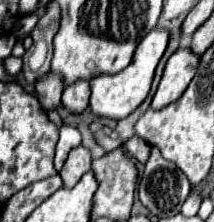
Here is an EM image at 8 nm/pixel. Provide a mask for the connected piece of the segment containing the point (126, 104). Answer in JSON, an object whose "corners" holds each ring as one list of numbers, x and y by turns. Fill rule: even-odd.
{"corners":[[154,28,148,36,142,38,142,42,138,44,136,54,134,54,134,58,132,58,132,62,128,64,126,70,116,72,116,74,106,74,106,76,94,76,94,80,90,80,90,84,92,84,90,108,96,116,122,120,144,102,144,98,150,92,154,70,156,70,162,54,168,46,168,38,170,38,170,32,166,28]]}

